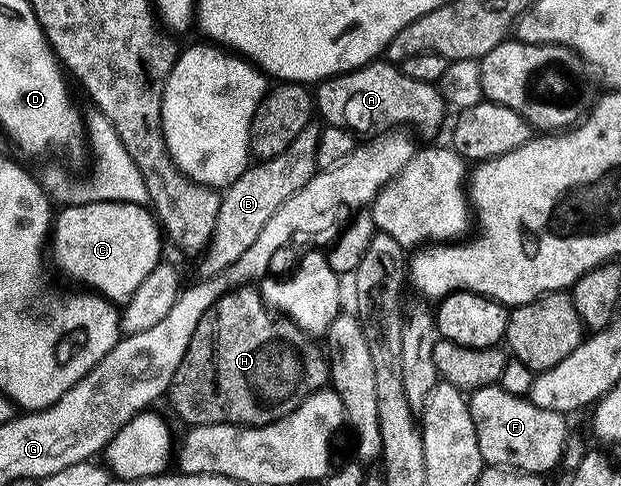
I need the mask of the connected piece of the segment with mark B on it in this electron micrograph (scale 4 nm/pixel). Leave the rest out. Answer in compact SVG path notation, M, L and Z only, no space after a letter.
M318 123L307 124L305 130L301 130L301 134L293 138L289 150L281 150L281 154L273 158L252 163L232 184L222 189L217 210L217 226L213 226L213 238L207 245L206 252L197 260L200 277L216 276L233 266L233 262L237 262L237 258L241 258L241 254L245 254L245 250L253 246L265 222L269 222L269 218L277 214L277 209L289 202L289 198L293 198L293 194L297 194L297 190L301 190L301 186L305 186L305 182L315 176L319 130Z

